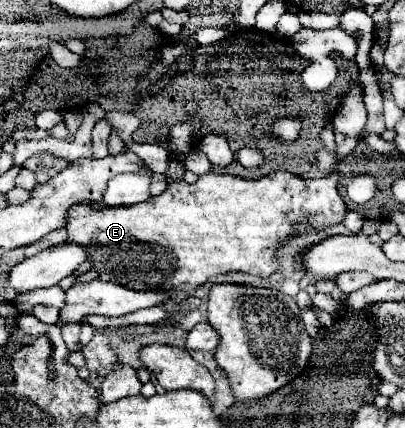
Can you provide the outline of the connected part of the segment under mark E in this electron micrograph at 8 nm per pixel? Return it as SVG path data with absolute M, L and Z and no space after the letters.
M170 160L165 171L169 176L167 189L145 203L95 209L91 201L83 201L67 211L67 241L81 245L87 251L87 259L93 263L93 271L99 273L101 281L113 281L139 291L191 291L209 277L227 271L267 277L277 269L277 247L281 247L301 225L309 223L315 229L321 229L341 223L345 215L345 203L337 191L339 181L333 179L333 173L315 181L305 181L287 171L271 173L259 181L245 181L227 173L205 173L197 183L189 185L182 178L184 168L182 162Z

